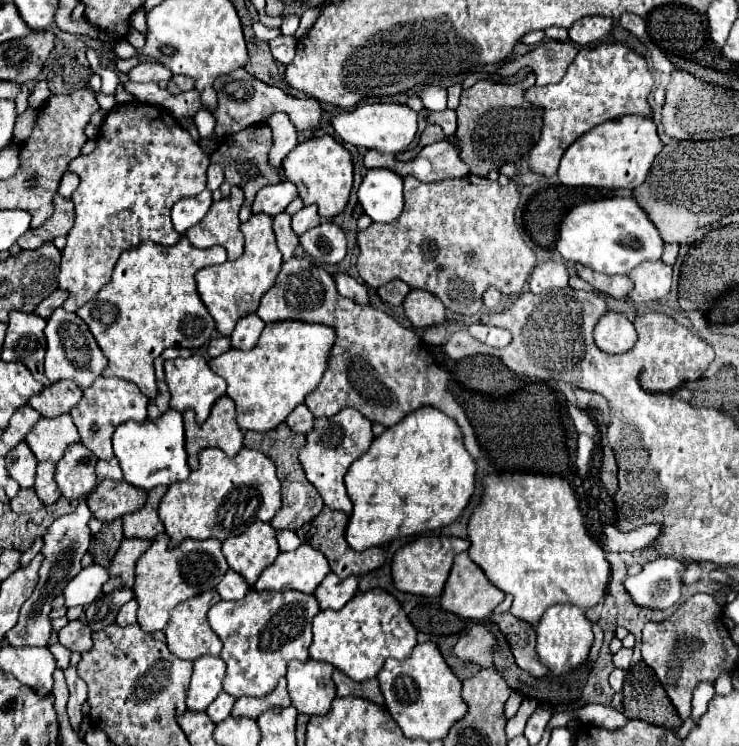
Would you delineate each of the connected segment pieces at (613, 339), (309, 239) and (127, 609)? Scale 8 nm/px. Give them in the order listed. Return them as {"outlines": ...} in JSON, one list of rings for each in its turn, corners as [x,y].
{"outlines":[[[[605,313],[595,327],[595,343],[601,351],[607,353],[623,353],[631,349],[637,341],[637,333],[633,323],[621,313]]],[[[325,221],[299,237],[301,247],[317,265],[335,265],[343,261],[347,243],[345,233],[331,221]]],[[[135,599],[129,601],[129,603],[125,603],[125,605],[121,607],[119,615],[117,615],[117,625],[125,627],[125,625],[133,625],[133,623],[137,623],[137,609],[139,609],[139,605],[137,605]]]]}

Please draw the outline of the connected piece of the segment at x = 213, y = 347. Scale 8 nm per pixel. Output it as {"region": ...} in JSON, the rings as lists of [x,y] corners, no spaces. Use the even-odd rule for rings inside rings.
{"region":[[[221,337],[221,339],[211,339],[209,345],[207,345],[207,355],[209,357],[219,357],[221,353],[229,351],[231,349],[231,341],[229,337]]]}

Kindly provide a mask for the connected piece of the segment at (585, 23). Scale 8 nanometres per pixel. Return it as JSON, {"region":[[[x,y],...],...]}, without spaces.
{"region":[[[583,17],[569,29],[569,39],[579,45],[595,45],[613,31],[611,17]]]}

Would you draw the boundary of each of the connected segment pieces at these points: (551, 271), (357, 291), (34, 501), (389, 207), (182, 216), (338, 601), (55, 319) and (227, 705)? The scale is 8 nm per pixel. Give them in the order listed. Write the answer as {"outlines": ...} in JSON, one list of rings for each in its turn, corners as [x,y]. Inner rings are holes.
{"outlines":[[[[555,261],[539,263],[531,273],[529,287],[531,287],[533,293],[541,293],[545,289],[565,289],[565,287],[569,287],[567,267],[563,263],[555,263]]],[[[335,275],[335,283],[337,283],[337,289],[343,297],[355,301],[357,305],[369,305],[369,293],[367,293],[367,287],[357,283],[353,277],[349,275]]],[[[19,489],[19,493],[11,499],[9,503],[9,509],[17,515],[23,515],[23,513],[33,513],[37,509],[41,509],[43,503],[39,501],[35,489]]],[[[369,169],[357,191],[365,213],[379,223],[395,221],[403,209],[403,179],[391,169]]],[[[201,191],[199,195],[193,197],[185,197],[181,201],[177,201],[171,209],[171,219],[173,219],[173,227],[183,235],[189,227],[201,223],[201,219],[205,217],[205,213],[211,207],[211,191]]],[[[329,573],[325,577],[325,581],[321,581],[319,589],[315,591],[315,597],[317,597],[321,609],[337,611],[357,593],[357,585],[359,585],[359,579],[355,575],[341,581],[335,573]]],[[[57,309],[49,319],[45,327],[45,337],[47,337],[47,355],[45,355],[45,375],[51,383],[71,379],[75,381],[81,389],[87,389],[97,377],[107,367],[105,355],[101,353],[95,337],[87,329],[87,325],[75,315],[67,313],[65,309]]],[[[223,691],[223,693],[219,693],[219,697],[207,707],[207,715],[211,717],[213,723],[221,723],[221,721],[225,721],[225,719],[231,715],[233,705],[235,705],[235,699],[229,697],[229,695]]]]}

